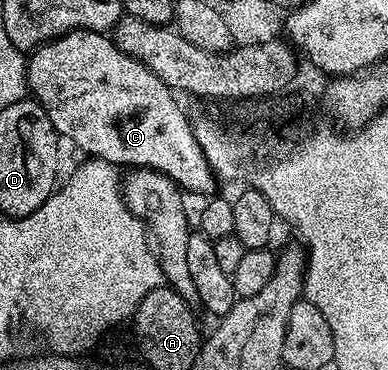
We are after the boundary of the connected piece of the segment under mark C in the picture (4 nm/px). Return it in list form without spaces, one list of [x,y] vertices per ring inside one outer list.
[[[68,31],[66,35],[61,35],[57,39],[50,39],[49,42],[41,44],[36,51],[28,56],[25,78],[32,98],[36,99],[40,103],[41,108],[47,113],[47,117],[51,121],[53,128],[57,130],[58,136],[62,140],[70,139],[79,150],[86,151],[84,153],[86,156],[114,163],[119,169],[133,168],[163,171],[169,178],[175,180],[178,187],[184,189],[186,192],[198,191],[201,197],[209,197],[216,192],[213,190],[219,186],[218,180],[215,178],[213,168],[207,161],[207,157],[203,153],[199,141],[195,141],[195,133],[193,132],[190,116],[188,114],[185,116],[184,109],[177,104],[178,96],[175,94],[173,88],[167,86],[158,75],[151,73],[151,69],[147,69],[147,65],[143,65],[135,57],[123,53],[123,49],[119,49],[108,34],[99,31]]]

